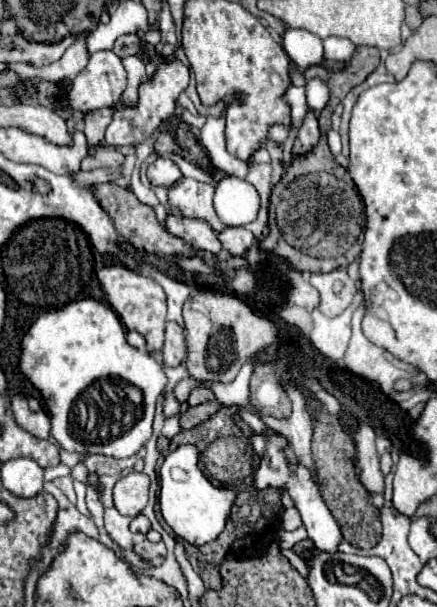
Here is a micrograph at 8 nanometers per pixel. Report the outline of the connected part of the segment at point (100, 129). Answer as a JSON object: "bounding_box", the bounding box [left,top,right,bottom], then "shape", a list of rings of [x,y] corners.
{"bounding_box":[84,107,116,155],"shape":[[[106,107],[106,109],[86,113],[86,117],[84,117],[84,134],[87,139],[89,154],[93,155],[96,147],[100,146],[100,141],[104,139],[106,127],[112,121],[114,111],[116,109]]]}

